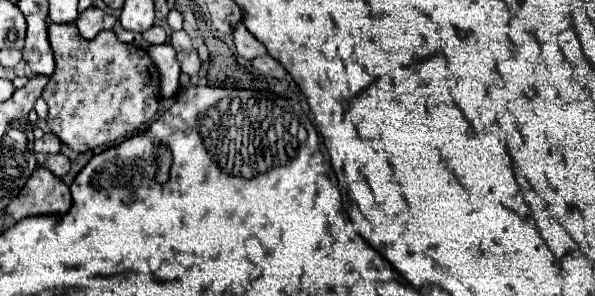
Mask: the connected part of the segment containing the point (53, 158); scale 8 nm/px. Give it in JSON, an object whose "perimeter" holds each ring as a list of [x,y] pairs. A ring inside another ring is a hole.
{"perimeter":[[[37,154],[37,166],[51,170],[55,176],[65,176],[69,172],[69,158],[65,154]]]}

